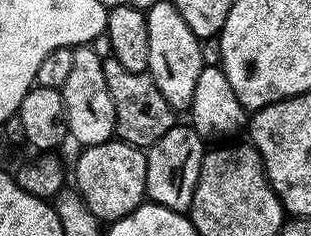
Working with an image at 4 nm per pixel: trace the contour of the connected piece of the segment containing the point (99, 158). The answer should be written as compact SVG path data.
M112 140L102 142L96 146L85 146L78 151L79 159L75 162L75 186L80 198L86 202L87 207L95 213L100 220L114 220L133 212L142 206L147 198L146 168L147 156L140 147L131 146L128 142Z

